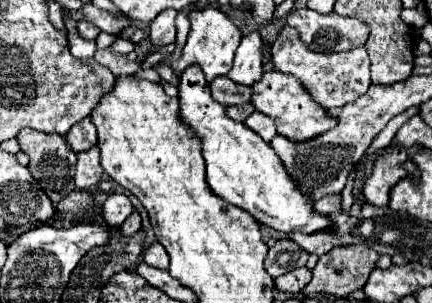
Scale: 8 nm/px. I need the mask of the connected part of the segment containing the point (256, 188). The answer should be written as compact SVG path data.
M198 64L188 66L178 80L178 100L180 100L180 120L190 126L202 146L202 156L206 162L206 182L212 188L212 192L220 198L224 198L226 202L250 212L254 216L254 220L278 230L278 232L302 232L302 234L310 234L322 228L330 226L330 220L322 214L316 214L312 210L312 200L308 196L302 196L294 184L290 184L290 176L286 176L286 170L282 168L282 162L278 160L278 156L272 152L270 144L266 144L262 138L256 136L254 130L246 128L244 124L232 120L226 116L226 108L222 104L218 104L212 94L210 94L210 86L202 74L202 68L198 68Z

